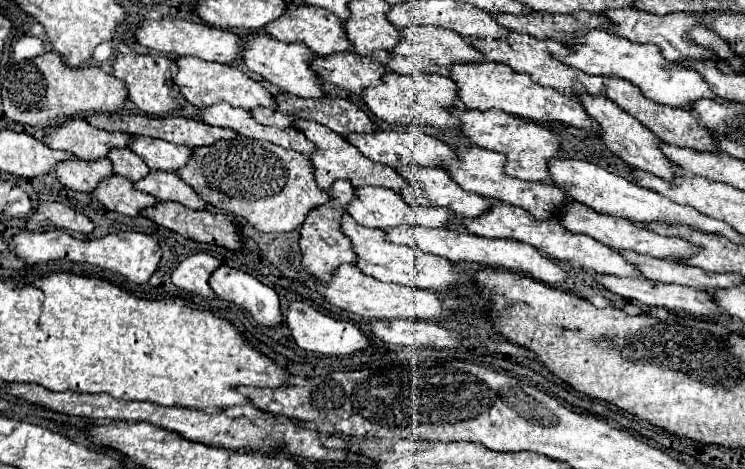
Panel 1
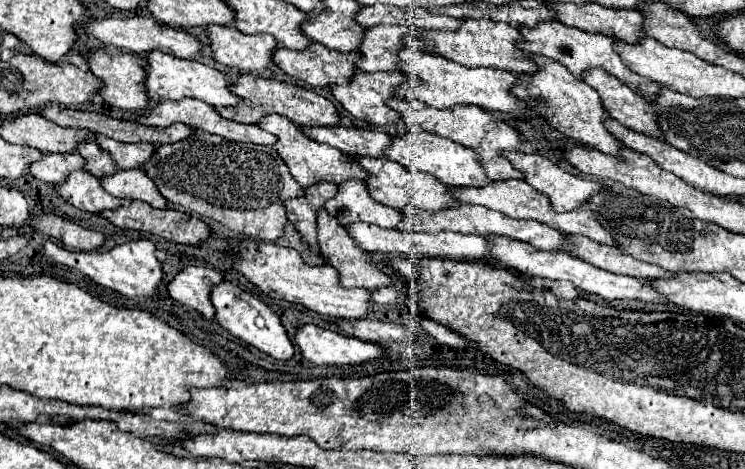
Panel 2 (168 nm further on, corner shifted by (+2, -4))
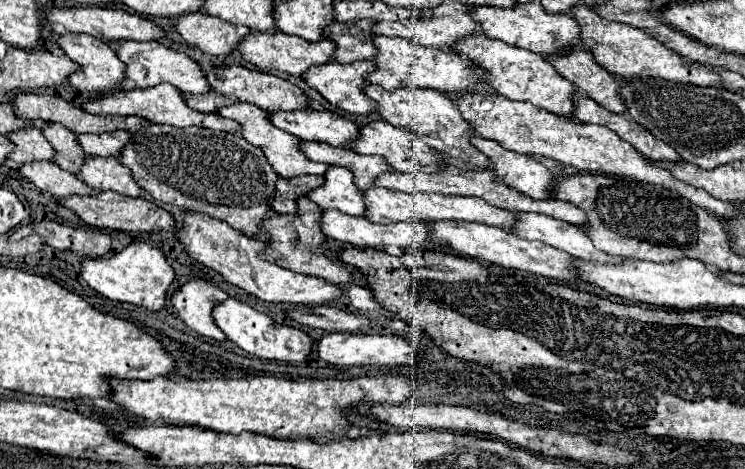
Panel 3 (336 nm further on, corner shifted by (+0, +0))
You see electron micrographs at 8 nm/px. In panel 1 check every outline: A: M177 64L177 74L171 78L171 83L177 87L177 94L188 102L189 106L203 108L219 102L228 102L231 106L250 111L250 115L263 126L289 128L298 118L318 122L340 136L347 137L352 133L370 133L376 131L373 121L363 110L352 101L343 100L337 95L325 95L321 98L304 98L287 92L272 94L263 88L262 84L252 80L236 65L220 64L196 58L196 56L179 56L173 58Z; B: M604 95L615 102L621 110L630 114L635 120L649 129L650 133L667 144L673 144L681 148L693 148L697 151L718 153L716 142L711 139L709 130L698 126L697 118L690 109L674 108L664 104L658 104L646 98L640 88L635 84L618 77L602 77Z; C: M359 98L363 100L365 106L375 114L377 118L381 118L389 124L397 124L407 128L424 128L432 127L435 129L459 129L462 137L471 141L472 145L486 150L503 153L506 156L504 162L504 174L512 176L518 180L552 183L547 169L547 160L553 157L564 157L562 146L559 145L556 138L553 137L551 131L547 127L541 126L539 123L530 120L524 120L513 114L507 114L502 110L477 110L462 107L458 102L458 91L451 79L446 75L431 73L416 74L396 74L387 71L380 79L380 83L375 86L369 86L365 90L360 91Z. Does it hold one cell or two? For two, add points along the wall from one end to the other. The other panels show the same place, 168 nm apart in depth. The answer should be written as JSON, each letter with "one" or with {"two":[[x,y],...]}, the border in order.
{"A":{"two":[[273,96],[273,106],[258,106],[252,107],[249,110]]},"B":"one","C":{"two":[[457,103],[448,111],[458,122],[458,128]]}}

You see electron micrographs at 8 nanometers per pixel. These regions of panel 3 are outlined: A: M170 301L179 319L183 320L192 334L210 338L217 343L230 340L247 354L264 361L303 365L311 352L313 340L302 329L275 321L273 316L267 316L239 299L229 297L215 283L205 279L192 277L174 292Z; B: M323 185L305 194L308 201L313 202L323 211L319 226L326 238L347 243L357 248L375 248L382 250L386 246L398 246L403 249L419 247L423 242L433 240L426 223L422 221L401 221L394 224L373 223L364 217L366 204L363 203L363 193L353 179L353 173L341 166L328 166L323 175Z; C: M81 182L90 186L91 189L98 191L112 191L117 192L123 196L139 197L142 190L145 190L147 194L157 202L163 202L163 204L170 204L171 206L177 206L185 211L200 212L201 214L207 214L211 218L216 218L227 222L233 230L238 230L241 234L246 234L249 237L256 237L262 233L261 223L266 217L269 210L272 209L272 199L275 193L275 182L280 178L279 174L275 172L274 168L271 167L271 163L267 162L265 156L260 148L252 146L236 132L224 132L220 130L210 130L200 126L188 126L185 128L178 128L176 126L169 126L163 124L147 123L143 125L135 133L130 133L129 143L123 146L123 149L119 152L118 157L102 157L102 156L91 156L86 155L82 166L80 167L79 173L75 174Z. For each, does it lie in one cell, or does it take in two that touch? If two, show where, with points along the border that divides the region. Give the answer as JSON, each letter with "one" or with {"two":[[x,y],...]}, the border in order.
{"A":{"two":[[229,297],[219,302],[211,313],[214,323],[228,339]]},"B":{"two":[[323,211],[334,208],[351,215],[363,216]]},"C":{"two":[[118,157],[117,160],[130,172],[134,181],[142,189]]}}

